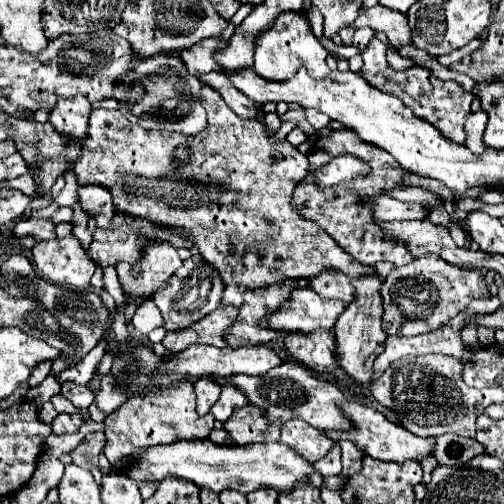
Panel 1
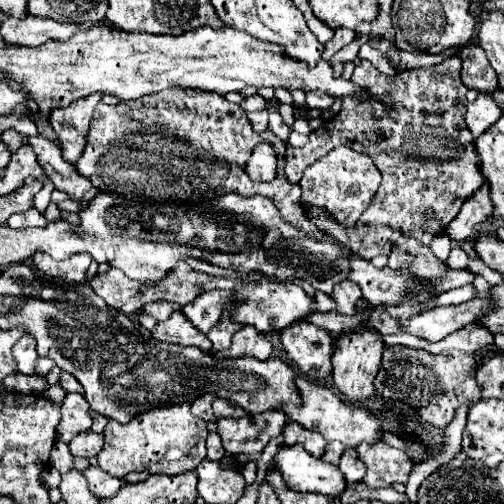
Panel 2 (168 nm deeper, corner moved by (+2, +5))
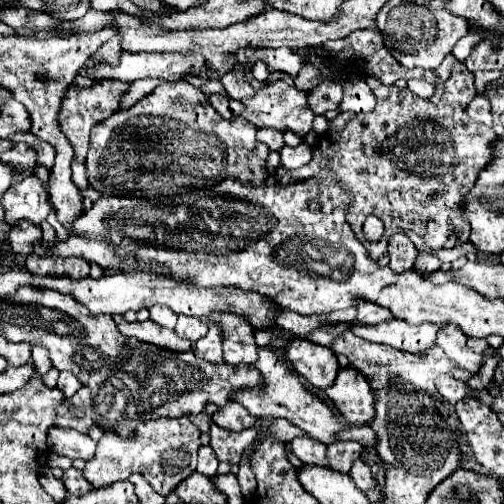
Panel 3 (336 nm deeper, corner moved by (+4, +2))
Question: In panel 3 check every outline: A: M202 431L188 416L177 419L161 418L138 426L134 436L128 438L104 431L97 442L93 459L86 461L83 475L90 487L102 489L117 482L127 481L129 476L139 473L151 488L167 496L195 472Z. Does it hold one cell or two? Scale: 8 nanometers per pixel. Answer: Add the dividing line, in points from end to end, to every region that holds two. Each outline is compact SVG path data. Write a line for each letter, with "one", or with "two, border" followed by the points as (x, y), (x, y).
A: one

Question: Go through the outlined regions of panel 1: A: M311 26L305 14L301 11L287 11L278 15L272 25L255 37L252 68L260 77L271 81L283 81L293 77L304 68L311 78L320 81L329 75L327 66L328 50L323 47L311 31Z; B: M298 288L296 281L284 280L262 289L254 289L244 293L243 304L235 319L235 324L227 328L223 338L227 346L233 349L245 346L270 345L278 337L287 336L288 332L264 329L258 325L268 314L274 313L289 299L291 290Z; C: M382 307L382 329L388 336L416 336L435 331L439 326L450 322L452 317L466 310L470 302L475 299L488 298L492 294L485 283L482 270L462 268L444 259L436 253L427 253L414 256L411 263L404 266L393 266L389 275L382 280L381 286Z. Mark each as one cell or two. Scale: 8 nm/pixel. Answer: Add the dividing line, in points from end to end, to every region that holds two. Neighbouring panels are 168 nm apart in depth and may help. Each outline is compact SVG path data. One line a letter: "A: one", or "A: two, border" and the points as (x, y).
A: one
B: one
C: one

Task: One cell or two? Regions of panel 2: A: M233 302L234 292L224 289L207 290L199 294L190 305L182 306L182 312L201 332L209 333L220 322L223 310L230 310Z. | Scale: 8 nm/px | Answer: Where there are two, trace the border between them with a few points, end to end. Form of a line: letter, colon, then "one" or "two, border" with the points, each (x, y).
A: one

